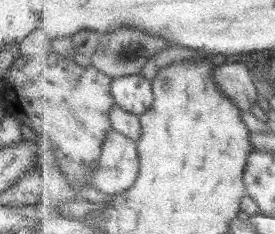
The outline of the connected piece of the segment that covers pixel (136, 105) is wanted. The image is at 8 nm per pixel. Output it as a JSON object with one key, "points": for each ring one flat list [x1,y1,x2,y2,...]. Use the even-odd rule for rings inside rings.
{"points":[[144,75,116,78,112,94,118,105,137,115,148,112,156,100,154,80]]}

